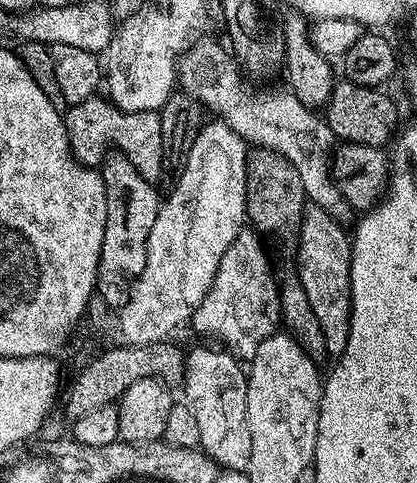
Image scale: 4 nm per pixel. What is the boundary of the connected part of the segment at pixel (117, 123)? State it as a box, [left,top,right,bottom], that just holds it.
[66,96,164,183]

